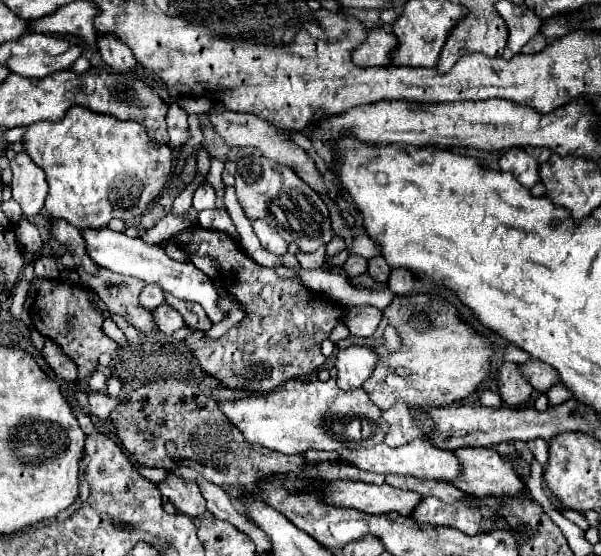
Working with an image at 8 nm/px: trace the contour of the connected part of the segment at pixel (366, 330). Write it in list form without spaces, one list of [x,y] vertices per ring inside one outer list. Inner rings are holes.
[[[350,306],[346,308],[346,316],[342,322],[350,328],[354,336],[368,338],[376,332],[380,320],[382,320],[382,310],[374,306]]]

